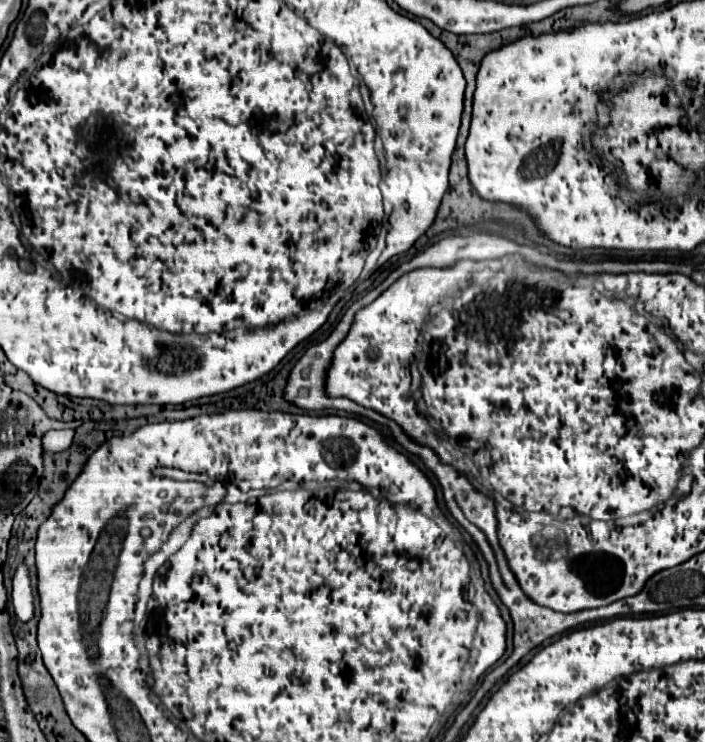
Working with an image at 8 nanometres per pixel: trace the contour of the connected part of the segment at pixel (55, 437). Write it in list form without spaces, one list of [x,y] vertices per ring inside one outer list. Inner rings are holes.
[[[50,430],[42,436],[42,448],[52,454],[68,450],[74,442],[74,434],[74,430]]]

